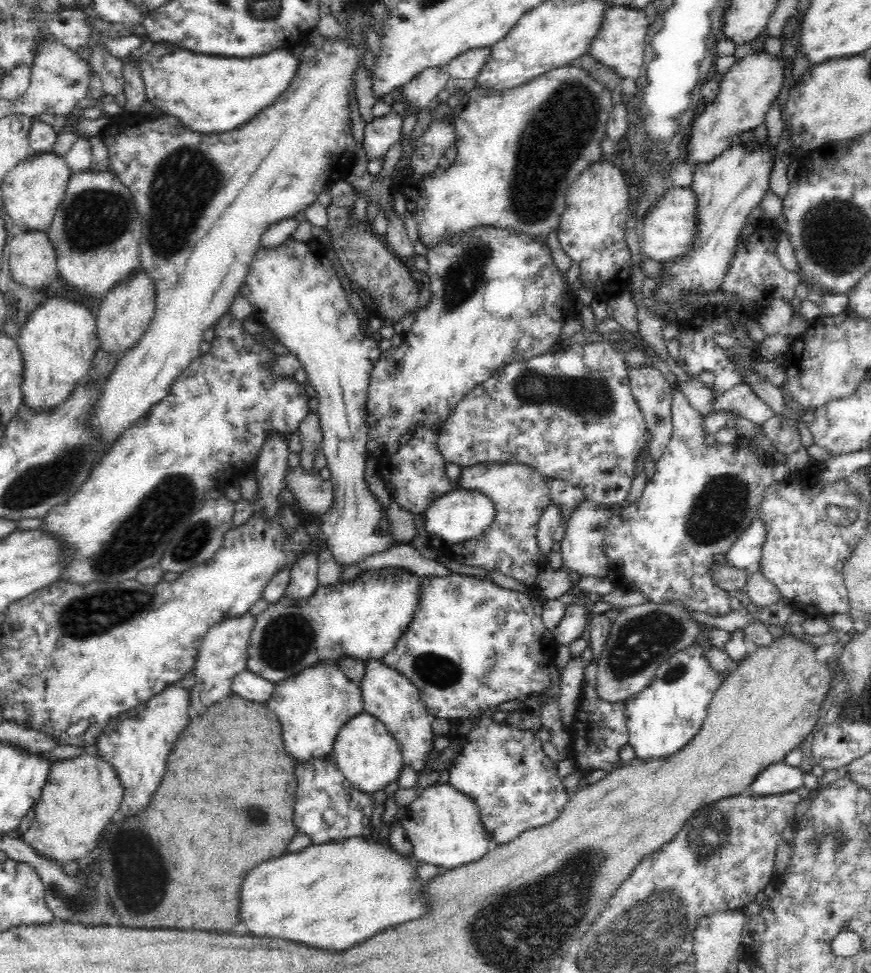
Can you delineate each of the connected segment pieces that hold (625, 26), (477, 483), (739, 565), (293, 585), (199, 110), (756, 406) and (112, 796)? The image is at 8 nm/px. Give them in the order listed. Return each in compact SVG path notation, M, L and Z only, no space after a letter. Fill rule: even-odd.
M612 6L605 10L600 31L590 43L588 52L598 64L608 66L622 78L639 78L645 75L646 65L643 51L646 46L646 36L653 18L649 18L644 10L636 10L631 6Z
M495 462L461 467L457 481L458 488L476 490L491 498L495 516L491 525L478 537L444 549L445 557L464 566L500 570L526 588L533 588L541 570L548 564L547 556L540 552L537 539L539 518L551 502L547 478L520 462Z
M757 517L752 524L740 534L736 542L728 548L728 552L724 554L719 561L734 569L752 571L755 570L762 558L762 542L764 542L764 525Z
M304 552L298 561L290 567L290 580L285 595L292 598L306 598L314 594L319 582L317 570L319 567L317 553Z
M160 41L154 42L136 67L150 104L176 117L190 131L208 134L228 132L252 120L290 86L299 64L294 50L283 46L260 58L212 58Z
M746 383L737 384L717 397L713 410L733 410L737 416L748 418L759 425L775 415L775 410L760 400Z
M90 750L78 758L54 762L41 791L40 800L35 804L35 818L30 828L24 833L23 839L44 859L55 860L60 864L85 859L92 850L96 849L104 828L112 822L113 816L119 812L123 801L123 791L124 788L120 783L119 776L115 774L111 763L99 758L94 750Z

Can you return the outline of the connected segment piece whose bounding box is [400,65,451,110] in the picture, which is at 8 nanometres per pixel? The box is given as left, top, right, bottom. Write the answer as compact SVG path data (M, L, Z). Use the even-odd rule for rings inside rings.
M447 65L439 68L424 69L401 87L401 94L410 104L411 109L419 110L427 108L433 98L436 98L438 92L446 86L449 75Z

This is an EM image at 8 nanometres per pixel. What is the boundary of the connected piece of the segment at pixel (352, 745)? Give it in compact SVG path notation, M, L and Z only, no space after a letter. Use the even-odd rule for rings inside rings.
M362 712L348 720L333 743L332 756L337 762L338 772L361 793L372 795L383 790L390 782L398 780L403 761L400 744L386 726L374 716Z

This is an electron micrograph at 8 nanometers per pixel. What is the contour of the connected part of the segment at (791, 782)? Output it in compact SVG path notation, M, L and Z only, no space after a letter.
M782 763L771 764L756 776L756 780L752 784L752 793L755 796L764 797L797 791L803 786L806 774L807 772L800 766Z

